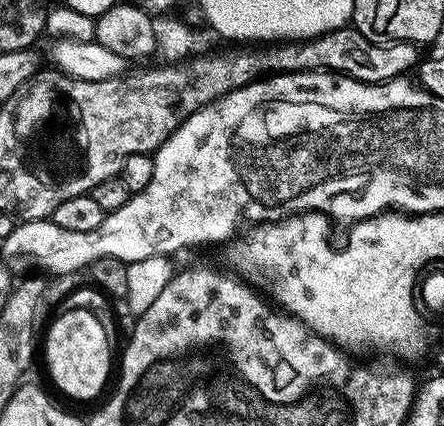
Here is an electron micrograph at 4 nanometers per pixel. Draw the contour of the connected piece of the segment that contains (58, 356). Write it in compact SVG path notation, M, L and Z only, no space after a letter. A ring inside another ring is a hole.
M88 308L60 311L57 316L50 321L51 329L47 332L47 372L65 395L75 400L91 400L111 376L111 340L107 328Z

